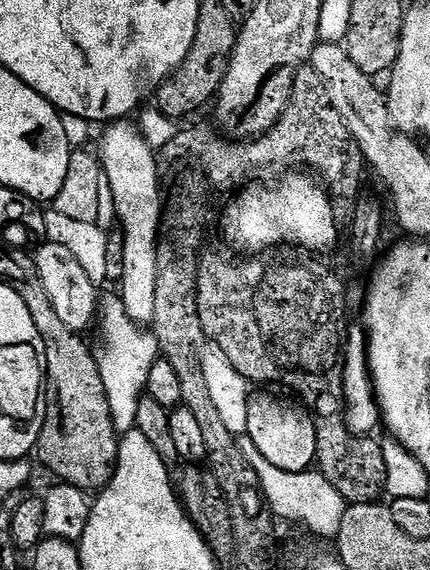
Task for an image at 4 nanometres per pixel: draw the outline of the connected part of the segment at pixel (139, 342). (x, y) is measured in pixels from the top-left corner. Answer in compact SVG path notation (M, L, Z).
M119 295L103 297L98 308L98 324L104 327L104 353L99 353L100 373L102 374L102 384L106 386L106 398L110 402L110 414L116 427L117 433L123 434L136 427L136 414L138 412L138 402L141 396L145 395L150 378L150 370L156 360L161 359L160 347L153 338L151 331L147 327L141 326L126 314L126 306Z

